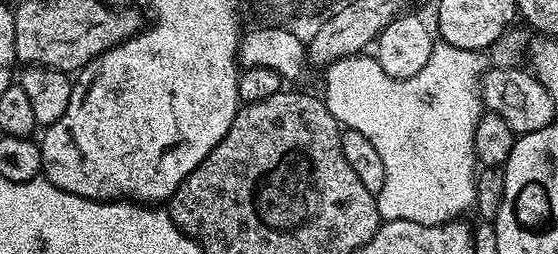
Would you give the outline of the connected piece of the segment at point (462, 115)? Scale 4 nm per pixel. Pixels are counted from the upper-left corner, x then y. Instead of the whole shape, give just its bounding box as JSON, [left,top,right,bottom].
[322,40,490,225]

